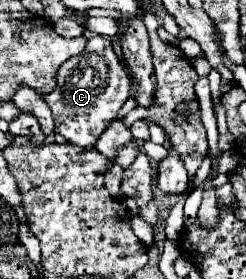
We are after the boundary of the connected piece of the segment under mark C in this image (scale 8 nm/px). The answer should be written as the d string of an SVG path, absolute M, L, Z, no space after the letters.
M96 35L88 39L84 53L62 63L56 73L56 89L52 93L44 93L42 99L52 109L56 133L60 133L72 145L90 149L100 139L102 131L118 117L118 111L128 99L130 89L132 81L114 53L112 41L108 37Z

